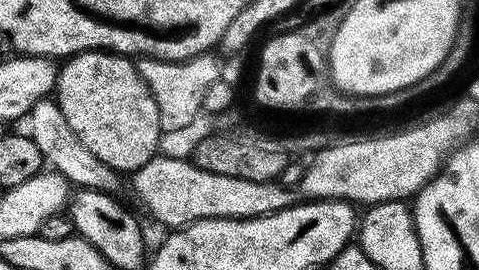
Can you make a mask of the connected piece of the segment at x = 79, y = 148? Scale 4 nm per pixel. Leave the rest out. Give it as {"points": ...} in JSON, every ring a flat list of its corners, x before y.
{"points":[[56,99,37,100,33,104,33,109,29,111,27,123,29,123,27,134,33,139,35,146,39,146,42,161,52,171,60,174,64,180,69,181,70,185,78,189,90,188,96,192,120,193,122,177,118,171,107,167,91,150,87,150,87,146,79,140,75,131,67,124,67,119,64,118]]}

